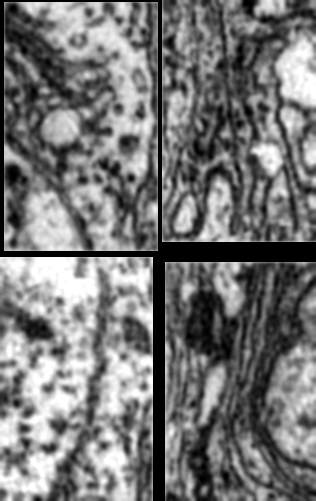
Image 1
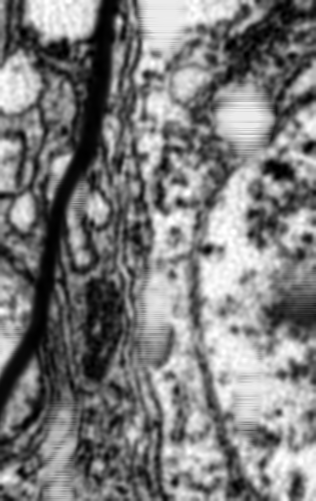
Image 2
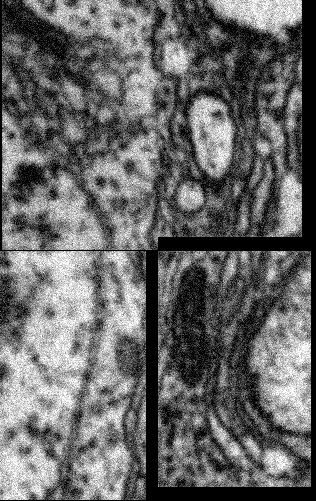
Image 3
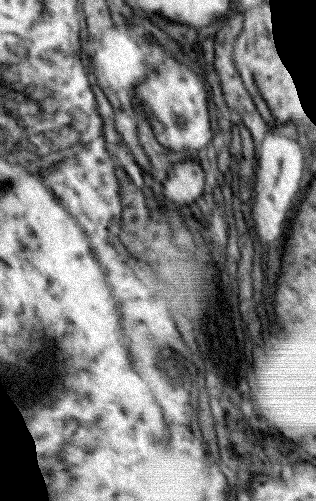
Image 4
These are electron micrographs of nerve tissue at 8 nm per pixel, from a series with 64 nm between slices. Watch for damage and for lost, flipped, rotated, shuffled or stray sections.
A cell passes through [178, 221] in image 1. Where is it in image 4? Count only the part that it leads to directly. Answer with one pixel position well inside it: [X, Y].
[186, 182]

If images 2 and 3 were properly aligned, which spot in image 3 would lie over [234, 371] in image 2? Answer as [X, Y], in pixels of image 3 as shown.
[57, 372]

